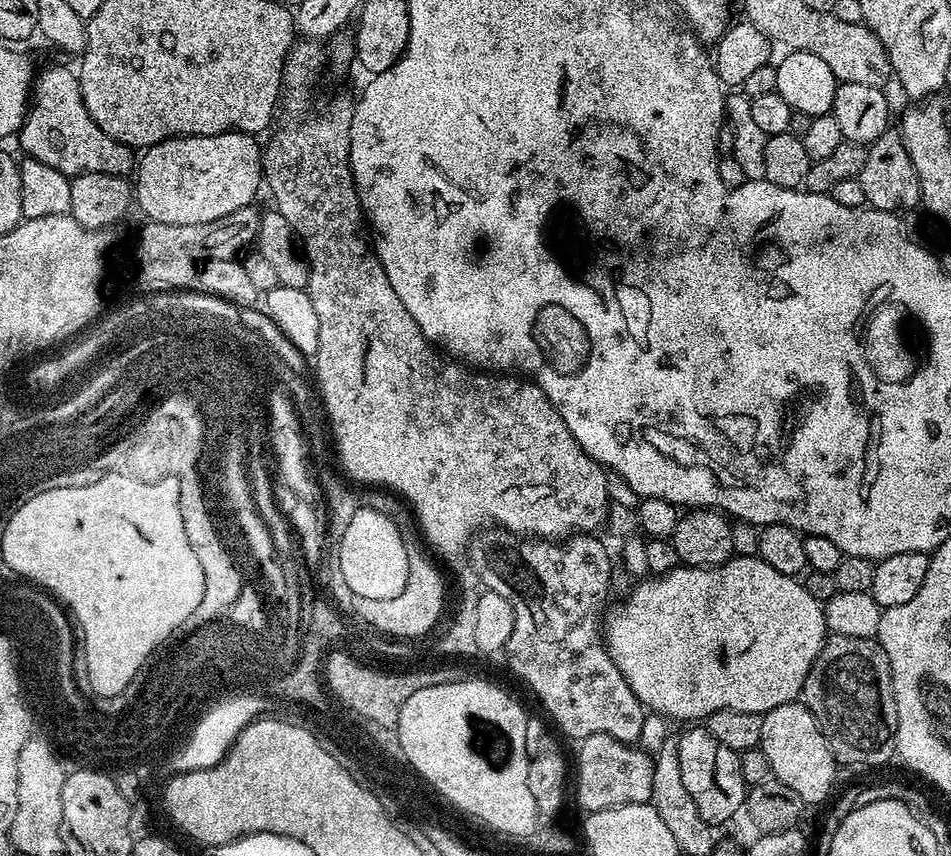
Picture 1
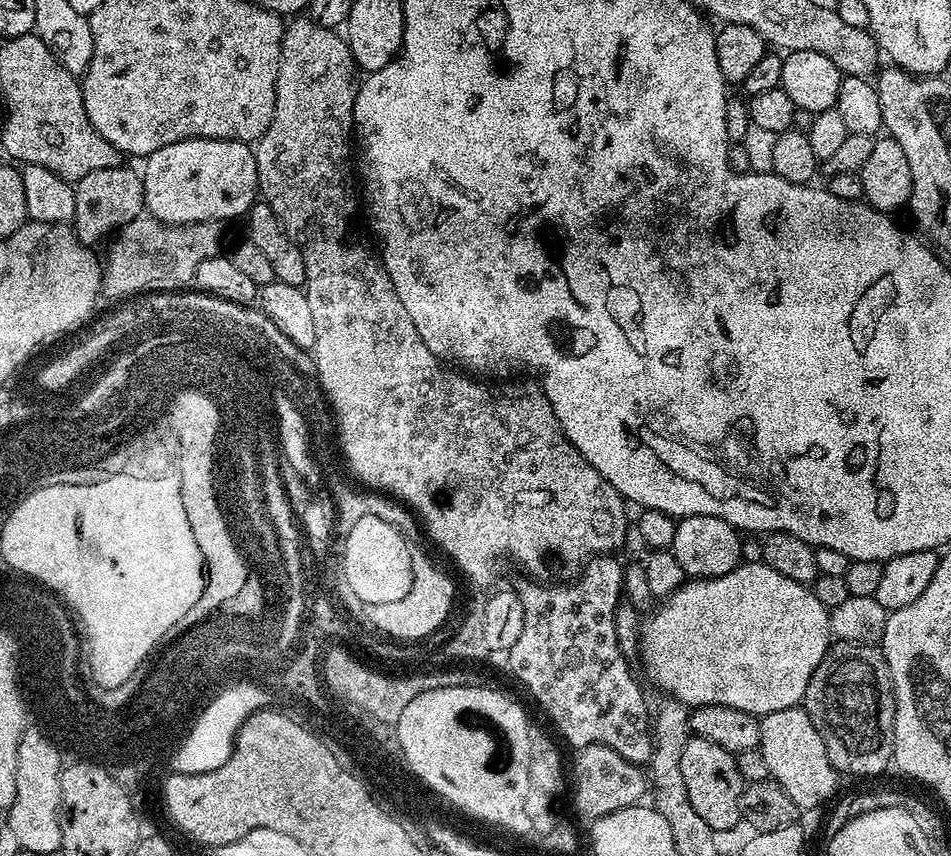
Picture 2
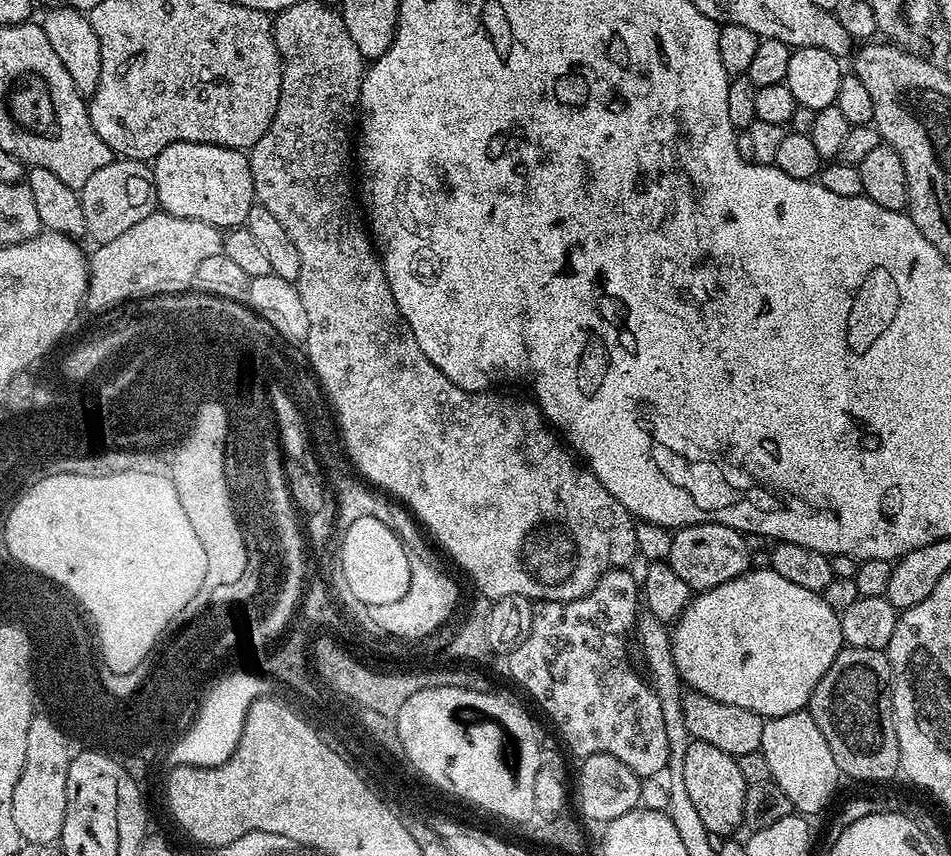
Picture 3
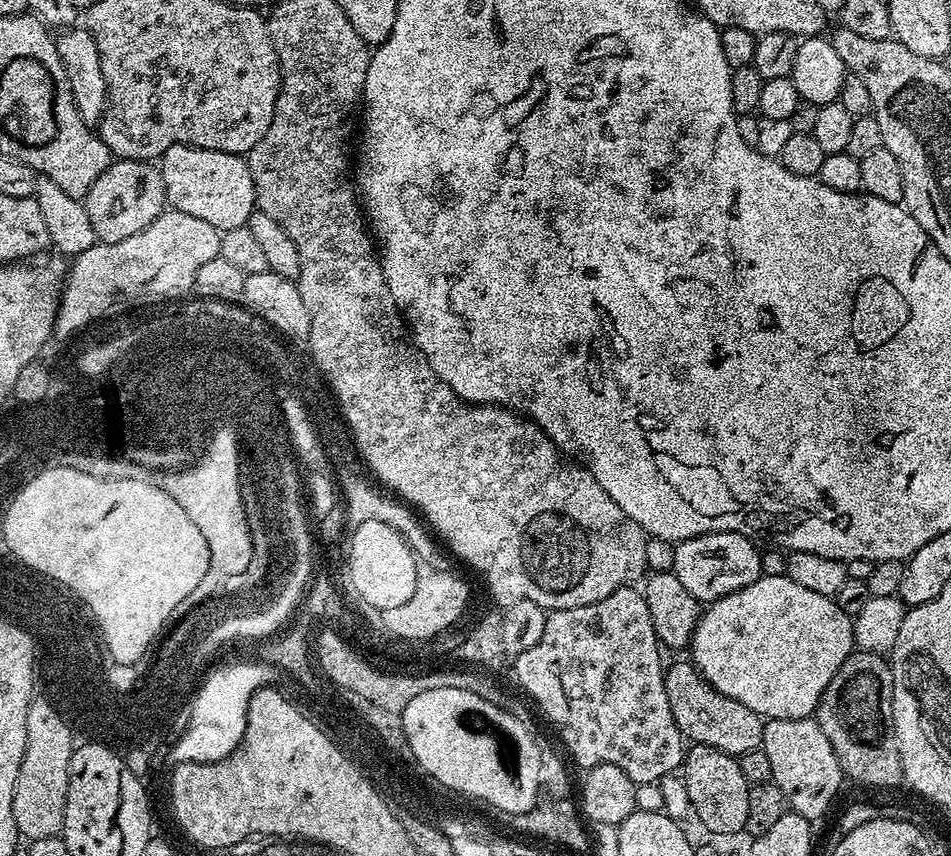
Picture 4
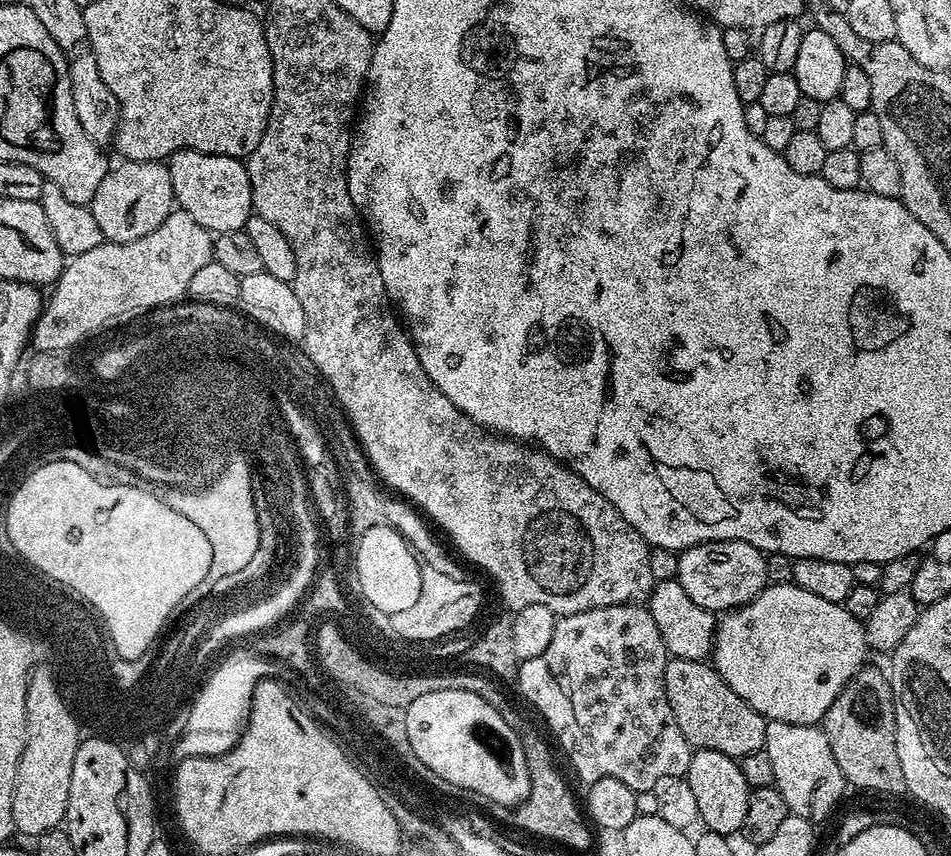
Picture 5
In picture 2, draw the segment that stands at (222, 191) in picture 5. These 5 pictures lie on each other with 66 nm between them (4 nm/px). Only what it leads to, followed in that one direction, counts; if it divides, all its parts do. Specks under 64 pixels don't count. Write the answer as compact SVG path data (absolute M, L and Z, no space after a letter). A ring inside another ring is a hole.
M179 140L143 161L144 207L161 224L207 224L243 217L258 200L258 170L251 143L243 140Z

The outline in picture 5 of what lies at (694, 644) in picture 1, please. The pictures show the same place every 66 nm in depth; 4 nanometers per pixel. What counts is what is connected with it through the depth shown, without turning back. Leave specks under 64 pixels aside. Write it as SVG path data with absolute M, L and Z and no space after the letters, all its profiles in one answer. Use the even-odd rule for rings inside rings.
M769 583L749 604L719 617L710 660L726 686L754 706L765 720L819 725L849 678L865 667L864 655L869 652L863 623L846 611L843 604L826 602L826 598L817 598L794 583Z

